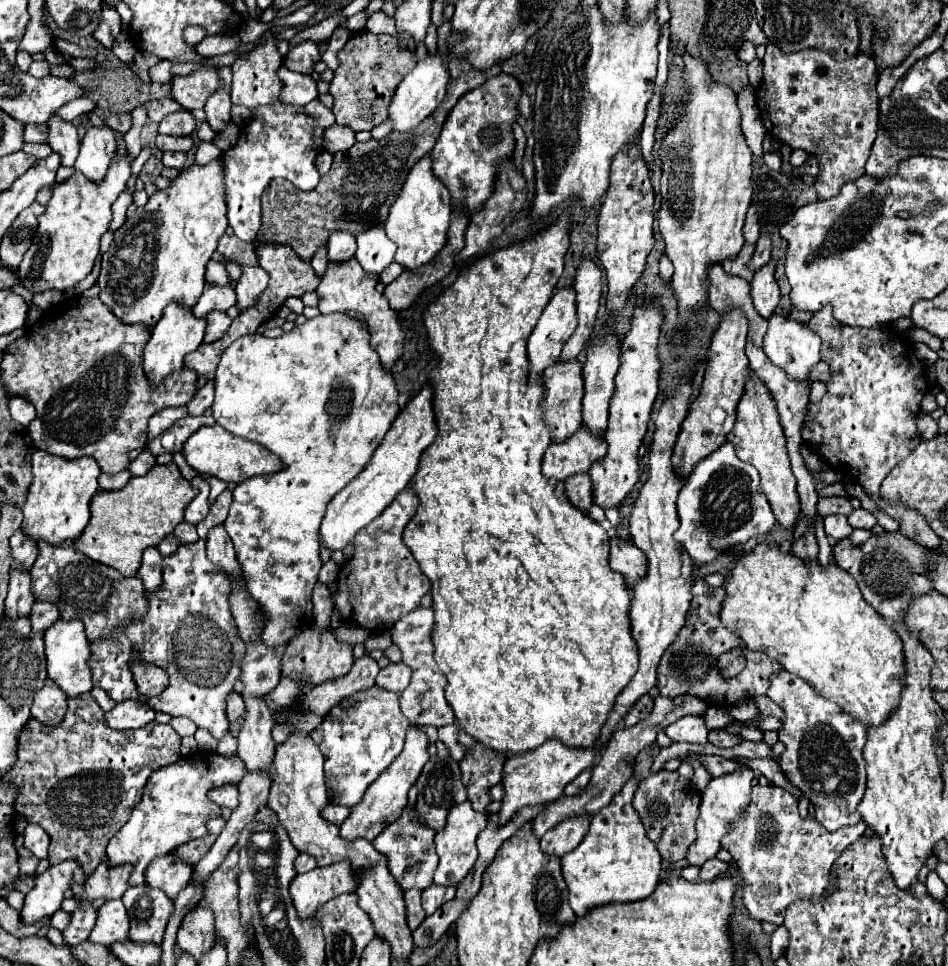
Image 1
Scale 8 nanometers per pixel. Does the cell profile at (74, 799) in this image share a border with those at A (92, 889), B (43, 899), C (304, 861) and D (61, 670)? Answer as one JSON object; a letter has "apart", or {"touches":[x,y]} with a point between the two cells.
{"A":{"touches":[95,869]},"B":{"touches":[66,861]},"C":"apart","D":{"touches":[78,694]}}

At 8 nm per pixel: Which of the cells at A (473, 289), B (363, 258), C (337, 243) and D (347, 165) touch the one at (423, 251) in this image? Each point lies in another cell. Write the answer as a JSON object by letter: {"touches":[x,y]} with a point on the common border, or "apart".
{"A":"apart","B":{"touches":[391,240]},"C":"apart","D":{"touches":[402,187]}}

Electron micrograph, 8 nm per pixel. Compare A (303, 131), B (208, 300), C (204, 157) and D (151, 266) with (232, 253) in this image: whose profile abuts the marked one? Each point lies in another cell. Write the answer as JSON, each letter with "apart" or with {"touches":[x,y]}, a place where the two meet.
{"A":{"touches":[243,240]},"B":"apart","C":"apart","D":{"touches":[218,240]}}

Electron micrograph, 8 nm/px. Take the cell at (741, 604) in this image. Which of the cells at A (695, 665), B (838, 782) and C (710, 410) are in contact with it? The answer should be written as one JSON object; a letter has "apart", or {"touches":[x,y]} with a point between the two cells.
{"A":{"touches":[739,636]},"B":{"touches":[825,696]},"C":"apart"}

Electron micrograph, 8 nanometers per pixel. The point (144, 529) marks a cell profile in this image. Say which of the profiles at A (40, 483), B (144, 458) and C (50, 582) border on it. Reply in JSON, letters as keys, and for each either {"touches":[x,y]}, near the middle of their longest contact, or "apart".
{"A":{"touches":[90,516]},"B":{"touches":[145,473]},"C":{"touches":[100,562]}}

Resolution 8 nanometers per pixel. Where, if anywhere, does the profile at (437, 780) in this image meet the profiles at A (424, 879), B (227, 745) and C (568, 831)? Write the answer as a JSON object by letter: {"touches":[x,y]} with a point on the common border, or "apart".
{"A":{"touches":[423,821]},"B":"apart","C":"apart"}

